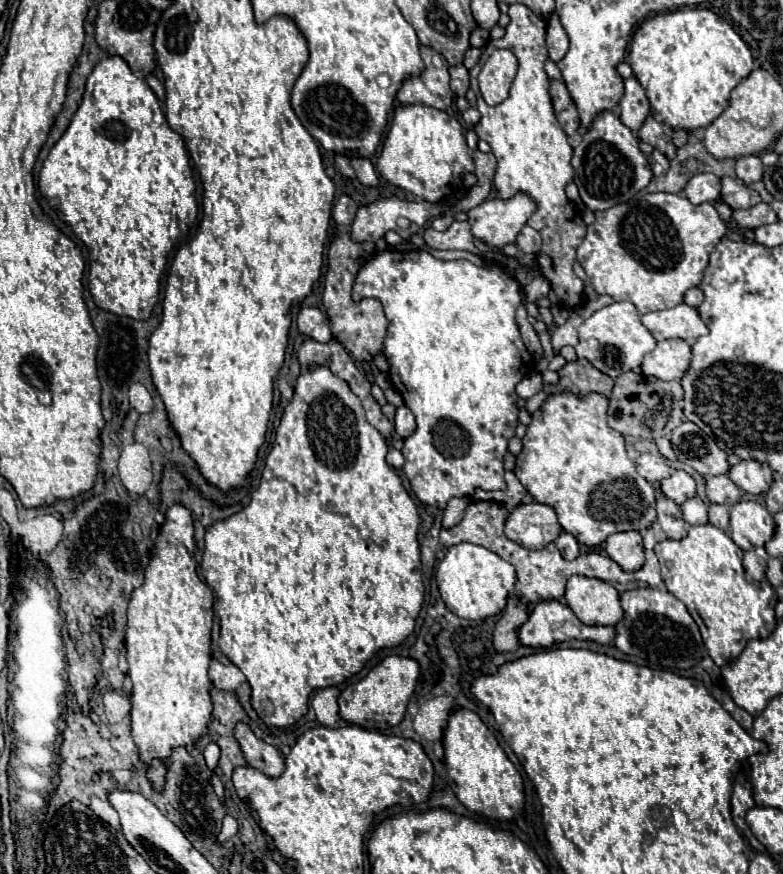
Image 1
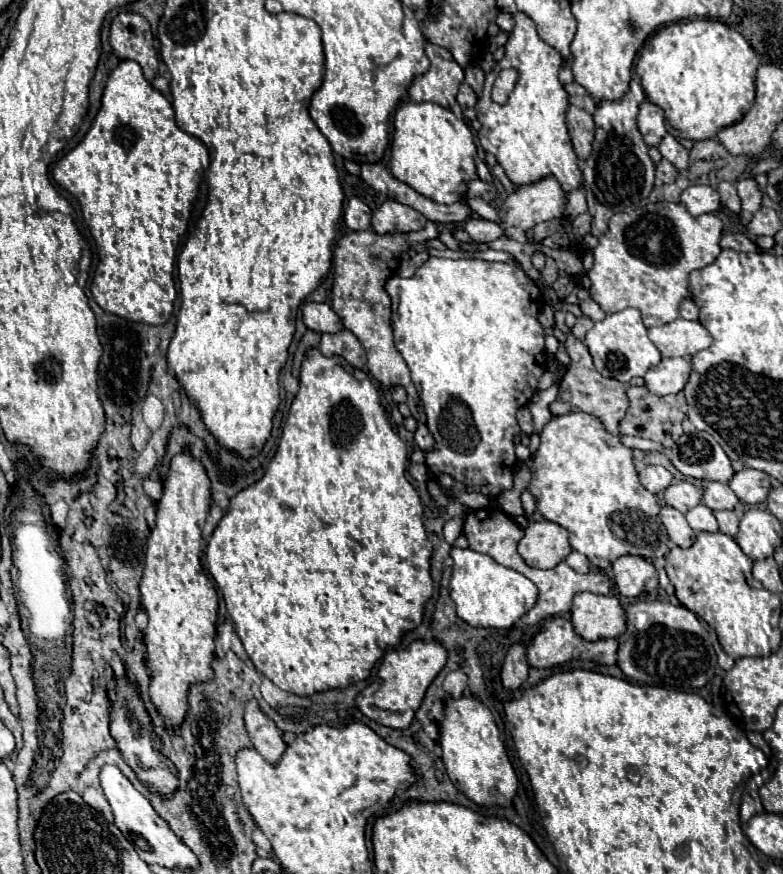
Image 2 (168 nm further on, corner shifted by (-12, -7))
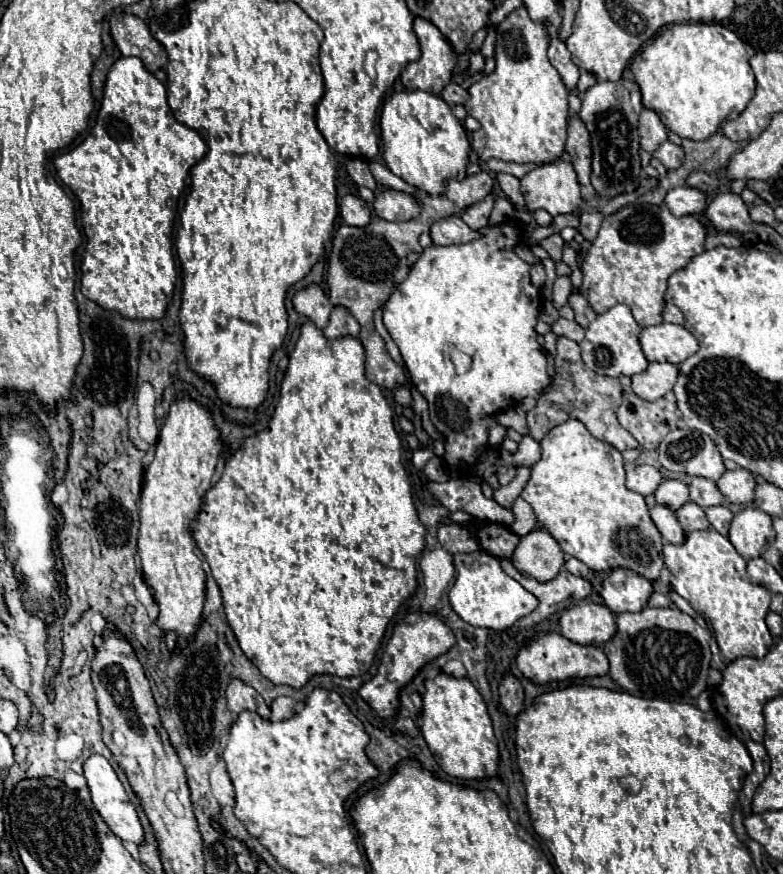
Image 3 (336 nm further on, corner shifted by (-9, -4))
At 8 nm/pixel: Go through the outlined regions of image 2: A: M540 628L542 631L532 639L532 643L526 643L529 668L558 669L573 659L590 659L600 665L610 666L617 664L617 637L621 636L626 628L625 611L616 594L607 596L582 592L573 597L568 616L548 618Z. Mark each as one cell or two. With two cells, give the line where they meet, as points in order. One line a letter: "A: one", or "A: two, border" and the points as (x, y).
A: two, border (568, 616), (572, 629), (585, 640), (593, 641), (616, 638)

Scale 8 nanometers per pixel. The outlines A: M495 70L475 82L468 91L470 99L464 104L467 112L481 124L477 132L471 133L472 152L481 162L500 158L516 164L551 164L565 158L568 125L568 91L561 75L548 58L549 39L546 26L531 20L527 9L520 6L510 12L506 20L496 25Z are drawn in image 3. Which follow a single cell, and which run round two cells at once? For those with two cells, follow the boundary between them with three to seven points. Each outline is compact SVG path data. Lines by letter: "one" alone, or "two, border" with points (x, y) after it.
A: one

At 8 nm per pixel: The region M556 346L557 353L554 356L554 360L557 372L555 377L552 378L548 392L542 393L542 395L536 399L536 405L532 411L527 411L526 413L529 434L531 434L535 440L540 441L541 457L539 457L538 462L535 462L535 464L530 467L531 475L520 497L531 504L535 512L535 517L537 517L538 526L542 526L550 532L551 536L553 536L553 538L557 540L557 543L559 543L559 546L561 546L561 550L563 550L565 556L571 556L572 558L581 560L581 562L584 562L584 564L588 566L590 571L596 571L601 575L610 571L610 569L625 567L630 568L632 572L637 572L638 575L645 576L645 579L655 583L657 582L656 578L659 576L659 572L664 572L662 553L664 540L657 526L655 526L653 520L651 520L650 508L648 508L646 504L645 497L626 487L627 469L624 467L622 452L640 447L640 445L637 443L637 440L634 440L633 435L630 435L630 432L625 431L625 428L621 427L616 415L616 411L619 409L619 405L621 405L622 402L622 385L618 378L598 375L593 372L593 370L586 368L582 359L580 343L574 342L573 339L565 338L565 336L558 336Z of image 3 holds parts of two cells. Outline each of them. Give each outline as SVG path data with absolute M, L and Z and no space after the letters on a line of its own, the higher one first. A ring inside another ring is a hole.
M558 336L557 353L555 354L556 374L552 378L547 393L542 393L536 399L536 405L532 411L527 411L526 422L529 434L535 440L542 440L552 428L563 424L567 419L581 420L585 427L595 438L606 444L611 444L621 453L628 449L640 447L630 432L619 424L616 411L622 402L622 385L618 378L602 376L585 367L582 359L580 343L573 339Z
M567 419L552 428L540 440L540 447L541 457L530 467L530 478L520 495L533 507L538 526L550 532L565 556L581 560L590 571L603 575L610 569L625 567L657 582L659 572L664 572L664 540L651 520L645 497L626 487L627 469L621 451L595 438L577 419Z

